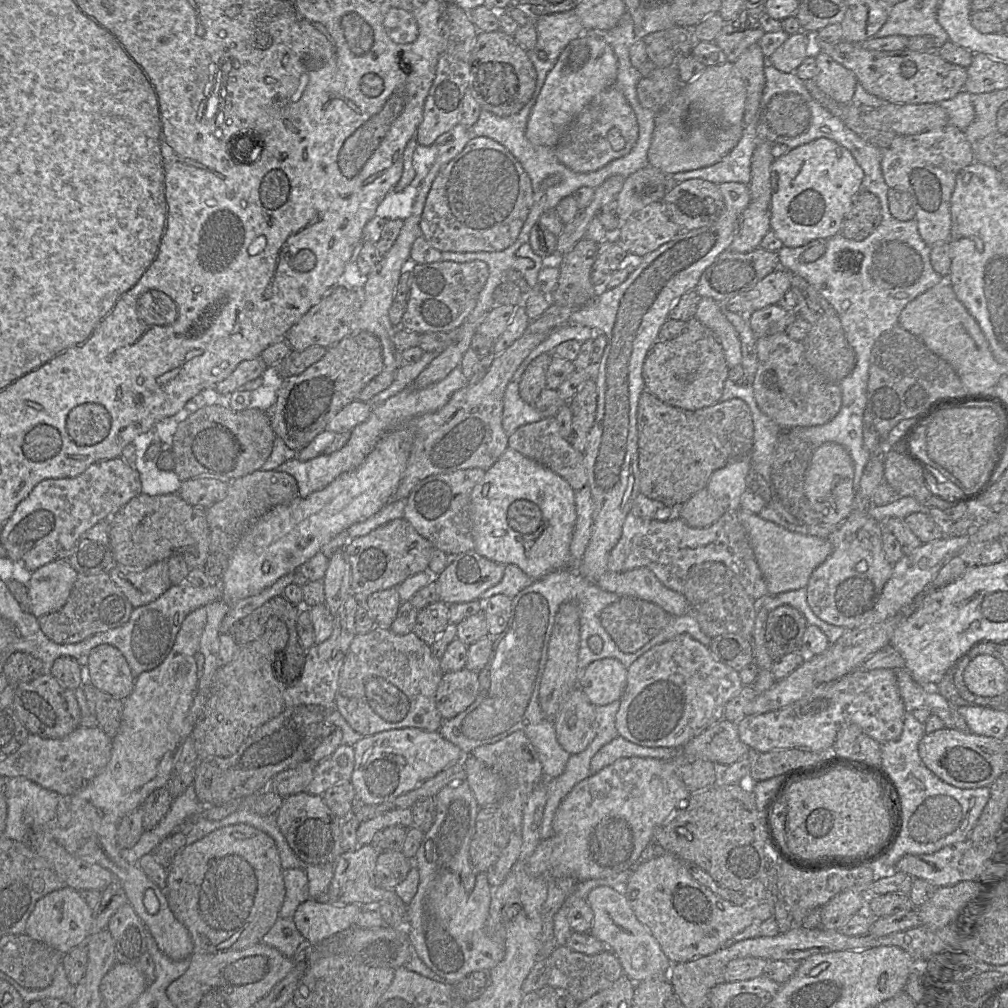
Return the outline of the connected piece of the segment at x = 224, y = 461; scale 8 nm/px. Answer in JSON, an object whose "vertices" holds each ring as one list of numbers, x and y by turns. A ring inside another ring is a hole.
{"vertices":[[225,403,202,405,194,412,180,416,170,446,174,460,173,471,181,482,197,477,210,477,231,482,260,470,271,455,276,437,269,417,259,409,249,407,245,410,234,411]]}

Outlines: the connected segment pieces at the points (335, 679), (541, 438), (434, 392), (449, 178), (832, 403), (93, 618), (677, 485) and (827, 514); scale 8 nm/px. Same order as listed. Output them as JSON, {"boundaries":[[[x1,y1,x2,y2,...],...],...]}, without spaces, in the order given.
{"boundaries":[[[350,593,334,616,331,635,322,643,314,644,306,652,306,661,300,679,284,691,284,708,298,705,318,705,324,711,335,709,335,697,339,685,339,675,344,658,356,635,355,614,360,606,358,598]],[[556,417,542,418,538,422,519,427,508,437,508,447,559,475,574,491,579,491,587,485,584,454,574,449,568,440,560,435]],[[457,366,443,380,424,389,406,387,398,394,390,397,380,405,373,405,369,418,351,431,351,437,347,444,332,454,322,454,308,461,298,458,291,459,281,464,275,471,285,472,293,476,298,484,299,496,307,497,309,494,324,489,333,480,343,473,357,469,373,450,382,435,391,431,407,421,432,413,447,404,451,396,468,384,461,366]],[[473,136,469,139,464,149,453,159,451,159,437,174,428,192,421,219,419,222,420,235,433,248,440,252,495,252,501,251,511,246,518,238,525,220,534,203,532,182,521,163,513,154,497,141,483,136]],[[781,332,757,338,756,349,758,369,752,382,754,397,761,411,782,429,822,425,836,416,842,404,839,383,828,381,808,363,803,342,793,340,786,332]],[[108,571,94,575,78,573,65,605,58,611,38,618,38,623,51,641,57,644,75,644,125,624,133,609,127,597,111,580]],[[647,390,640,395,637,409,639,490,658,501,685,503,707,487,711,475,733,457,698,420,694,411,663,403]],[[826,442,814,449,804,477,804,493,820,523,840,525,854,510,854,465,846,448]]]}

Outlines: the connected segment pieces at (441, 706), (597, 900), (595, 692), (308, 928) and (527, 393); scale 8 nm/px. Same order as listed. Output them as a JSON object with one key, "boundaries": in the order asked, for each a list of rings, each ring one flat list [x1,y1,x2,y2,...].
{"boundaries":[[[463,668,445,672,436,690,435,703,443,720,455,717,468,708,479,691,478,672]],[[598,886,585,898,593,911,589,933,604,943,618,958,624,974,634,983,650,977,668,977,672,963,651,932,637,919,626,897,610,886]],[[603,658,581,671,578,687,594,706,604,706,621,699,626,682,624,665,615,658]],[[308,899,297,907,293,921,305,939,317,945,355,926,361,911,362,906,357,904,337,905]],[[544,353,536,357,524,371,519,382,519,394,530,405,546,388,546,375,553,353]]]}

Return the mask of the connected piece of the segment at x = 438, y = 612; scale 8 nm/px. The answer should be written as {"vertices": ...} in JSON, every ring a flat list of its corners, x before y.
{"vertices":[[438,600,418,611,413,632,431,646,448,623,449,605]]}

